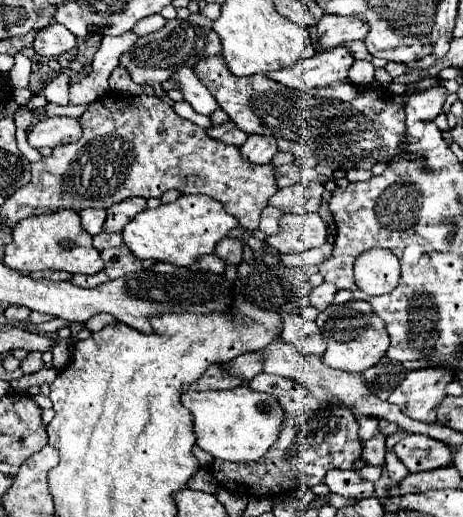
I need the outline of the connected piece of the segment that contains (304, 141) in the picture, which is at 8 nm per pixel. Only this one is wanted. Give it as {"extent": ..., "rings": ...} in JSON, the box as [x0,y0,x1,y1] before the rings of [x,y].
{"extent":[194,55,406,171],"rings":[[[222,55],[202,59],[194,71],[244,133],[274,137],[282,153],[316,157],[320,165],[328,165],[334,171],[372,169],[376,163],[390,163],[404,153],[400,147],[400,139],[406,135],[404,103],[398,103],[380,87],[360,89],[348,81],[338,81],[326,87],[298,91],[260,73],[236,77],[228,71]]]}

